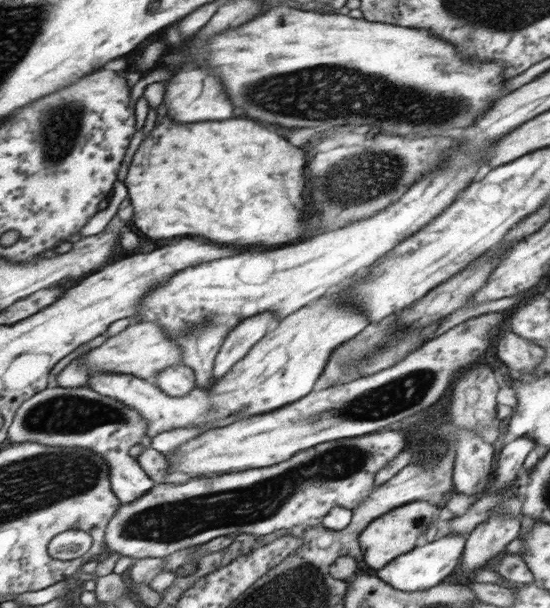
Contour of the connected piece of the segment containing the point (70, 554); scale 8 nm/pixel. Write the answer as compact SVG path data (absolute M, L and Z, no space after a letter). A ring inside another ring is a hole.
M73 529L55 536L47 551L59 560L75 560L85 556L93 546L94 538L90 532Z

